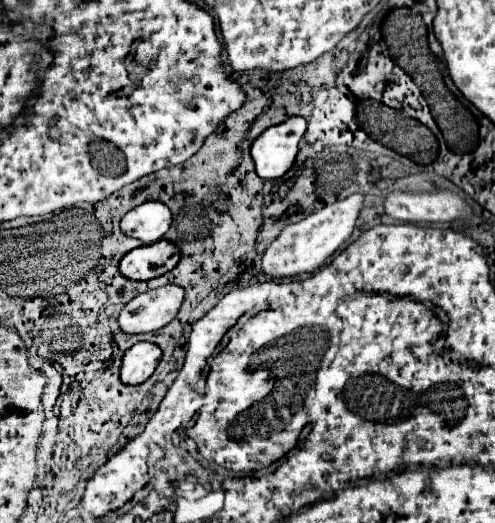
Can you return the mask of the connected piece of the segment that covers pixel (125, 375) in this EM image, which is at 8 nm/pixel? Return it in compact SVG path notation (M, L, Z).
M136 343L130 347L122 359L122 383L140 385L144 383L158 367L162 359L162 349L154 343Z

